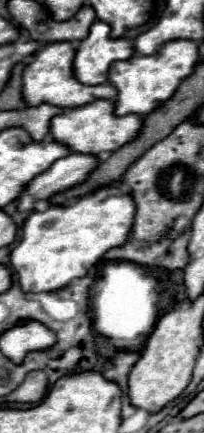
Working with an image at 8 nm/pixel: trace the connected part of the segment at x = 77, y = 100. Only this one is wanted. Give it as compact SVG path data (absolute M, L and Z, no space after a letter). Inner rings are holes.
M52 42L52 44L44 44L36 54L34 60L24 68L22 80L24 80L24 88L22 88L22 98L28 106L38 106L38 104L52 104L58 108L76 108L76 106L84 106L92 100L104 98L104 100L112 100L112 86L108 84L100 84L100 86L86 86L82 82L78 82L74 78L72 72L72 58L74 58L76 50L70 42Z

